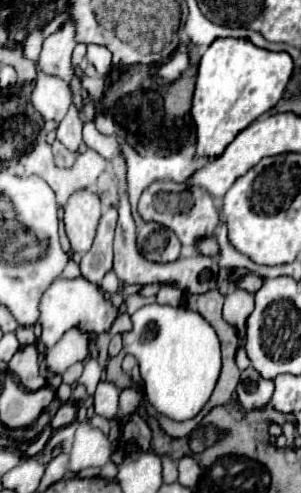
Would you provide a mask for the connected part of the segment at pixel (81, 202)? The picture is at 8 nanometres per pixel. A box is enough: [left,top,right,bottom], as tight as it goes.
[63,189,101,253]

